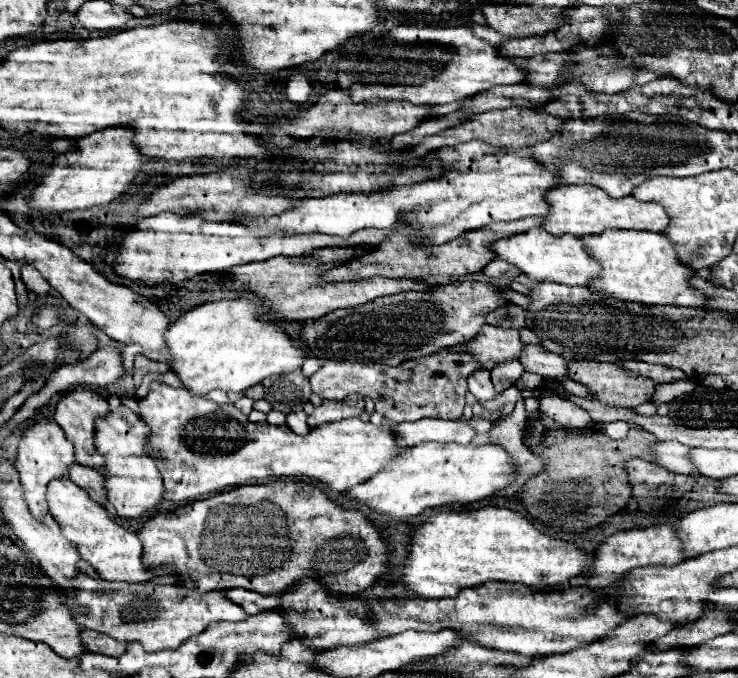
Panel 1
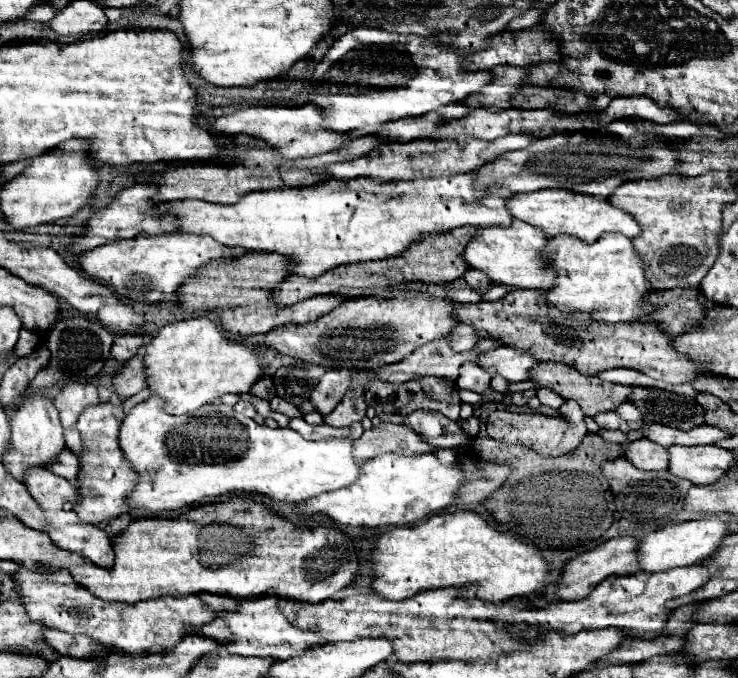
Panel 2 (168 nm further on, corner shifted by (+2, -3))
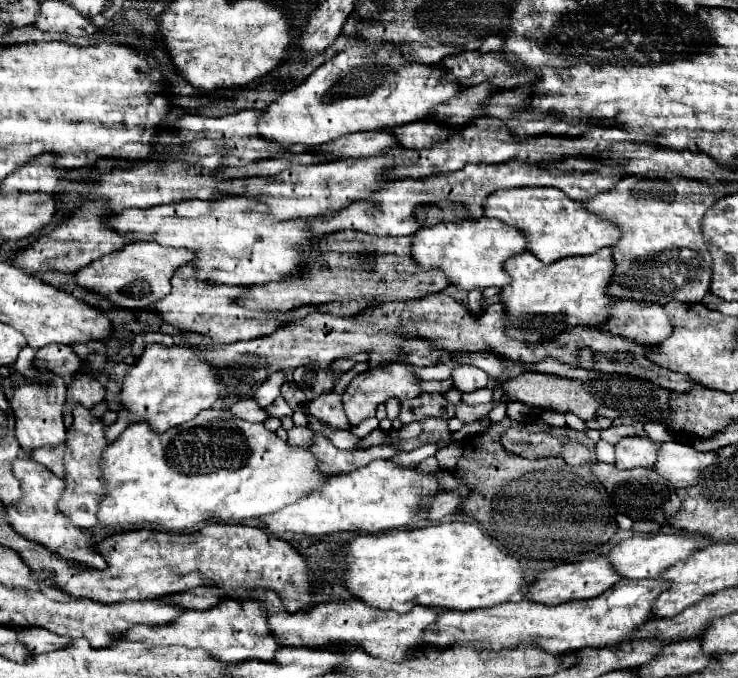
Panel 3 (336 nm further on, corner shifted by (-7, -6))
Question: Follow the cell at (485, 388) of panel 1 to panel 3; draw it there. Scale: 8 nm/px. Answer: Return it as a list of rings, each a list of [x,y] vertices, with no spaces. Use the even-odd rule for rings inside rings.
[[[457,365],[451,379],[461,393],[471,393],[489,385],[489,375],[473,365]]]

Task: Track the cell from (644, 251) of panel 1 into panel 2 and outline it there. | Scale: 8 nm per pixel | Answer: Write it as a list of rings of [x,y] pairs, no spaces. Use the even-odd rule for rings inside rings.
[[[604,234],[600,240],[594,244],[582,244],[582,240],[574,236],[558,236],[550,238],[546,248],[544,248],[544,262],[548,264],[550,270],[556,272],[554,286],[542,294],[544,304],[556,306],[560,312],[588,312],[594,320],[600,322],[632,322],[644,314],[650,314],[654,306],[644,300],[648,294],[648,282],[644,278],[644,264],[634,252],[634,246],[630,238],[620,236],[620,234]]]

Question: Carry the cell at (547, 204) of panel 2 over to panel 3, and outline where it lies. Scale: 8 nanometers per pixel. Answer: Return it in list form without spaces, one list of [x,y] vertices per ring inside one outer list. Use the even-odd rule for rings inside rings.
[[[551,187],[497,191],[495,195],[487,197],[485,215],[527,231],[527,237],[531,239],[527,249],[545,263],[571,255],[591,255],[607,245],[615,245],[621,237],[621,231],[615,227],[615,223],[587,211],[579,201],[573,201],[561,189]]]

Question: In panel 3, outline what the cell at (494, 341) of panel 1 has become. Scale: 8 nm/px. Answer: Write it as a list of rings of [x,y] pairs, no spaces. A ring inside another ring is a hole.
[[[397,361],[397,363],[391,363],[389,367],[375,367],[375,369],[355,375],[353,381],[343,391],[343,407],[345,407],[349,423],[359,425],[361,421],[375,417],[377,405],[387,403],[389,399],[405,401],[421,395],[421,379],[413,373],[413,369],[415,369],[415,365],[411,365],[407,361]]]

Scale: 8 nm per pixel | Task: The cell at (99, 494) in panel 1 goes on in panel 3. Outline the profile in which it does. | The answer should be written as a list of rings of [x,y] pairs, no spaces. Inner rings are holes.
[[[65,445],[59,447],[43,447],[43,451],[35,451],[35,455],[29,455],[37,463],[45,465],[51,469],[57,477],[65,477],[65,467],[63,467],[63,457],[65,457]]]

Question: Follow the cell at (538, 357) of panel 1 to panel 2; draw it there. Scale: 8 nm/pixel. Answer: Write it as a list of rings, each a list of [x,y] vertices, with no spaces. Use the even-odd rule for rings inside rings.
[[[500,346],[496,350],[484,352],[482,360],[478,360],[478,366],[482,370],[490,372],[490,376],[500,374],[508,382],[522,382],[522,380],[526,380],[528,372],[536,364],[538,362],[530,354],[518,352],[518,350],[508,348],[508,346]]]

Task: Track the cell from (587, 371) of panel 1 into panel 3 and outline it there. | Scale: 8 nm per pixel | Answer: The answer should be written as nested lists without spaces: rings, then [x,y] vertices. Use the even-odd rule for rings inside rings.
[[[527,371],[527,373],[521,373],[517,377],[511,377],[507,381],[505,395],[509,395],[513,401],[521,401],[521,403],[527,403],[531,407],[541,405],[543,409],[555,409],[555,411],[561,411],[561,413],[571,411],[585,421],[593,419],[597,415],[597,409],[599,409],[599,401],[583,387],[581,381],[565,379],[565,377],[549,375],[549,373],[537,373],[537,371]]]

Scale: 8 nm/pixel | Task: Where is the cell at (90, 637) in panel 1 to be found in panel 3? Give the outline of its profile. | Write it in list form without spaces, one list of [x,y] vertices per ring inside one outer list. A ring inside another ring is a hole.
[[[37,627],[21,629],[19,633],[23,635],[23,641],[27,643],[27,647],[31,647],[35,653],[47,653],[47,651],[63,649],[69,643],[67,637],[59,637],[59,635],[49,633],[49,631],[39,631]]]

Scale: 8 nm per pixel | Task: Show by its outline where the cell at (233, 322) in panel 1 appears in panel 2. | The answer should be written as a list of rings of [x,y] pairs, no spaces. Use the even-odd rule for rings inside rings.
[[[204,316],[164,326],[158,332],[158,336],[150,340],[148,352],[144,352],[142,360],[144,360],[144,374],[148,388],[164,400],[164,410],[176,416],[198,410],[200,406],[210,404],[214,398],[220,398],[228,392],[230,394],[250,392],[252,384],[260,378],[260,356],[256,356],[252,350],[248,350],[242,344],[226,340],[224,330],[218,326],[218,322]]]

